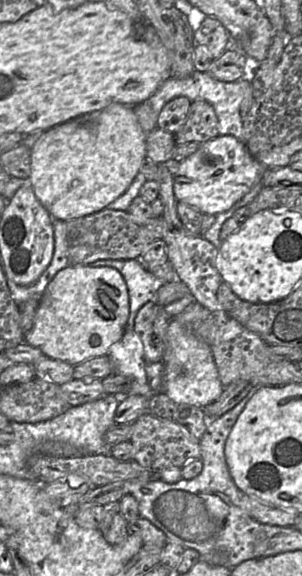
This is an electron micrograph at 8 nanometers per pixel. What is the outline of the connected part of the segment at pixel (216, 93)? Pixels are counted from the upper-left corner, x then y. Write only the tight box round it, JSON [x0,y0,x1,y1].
[143,56,260,143]

